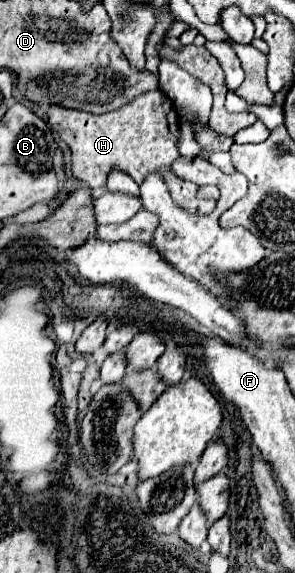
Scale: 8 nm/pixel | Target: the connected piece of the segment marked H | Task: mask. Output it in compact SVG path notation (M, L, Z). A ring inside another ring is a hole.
M161 91L139 95L121 109L107 111L101 115L63 109L63 107L49 109L49 125L59 133L59 137L71 149L71 171L77 181L85 183L91 189L97 189L105 185L105 177L113 167L129 173L137 183L143 181L145 173L159 171L165 177L165 181L169 181L169 191L173 193L173 199L181 207L189 211L211 213L217 203L215 199L197 199L199 187L195 183L181 181L173 177L173 173L169 173L169 165L179 157L177 123L179 121L173 103ZM169 113L171 113L171 123L169 123Z

